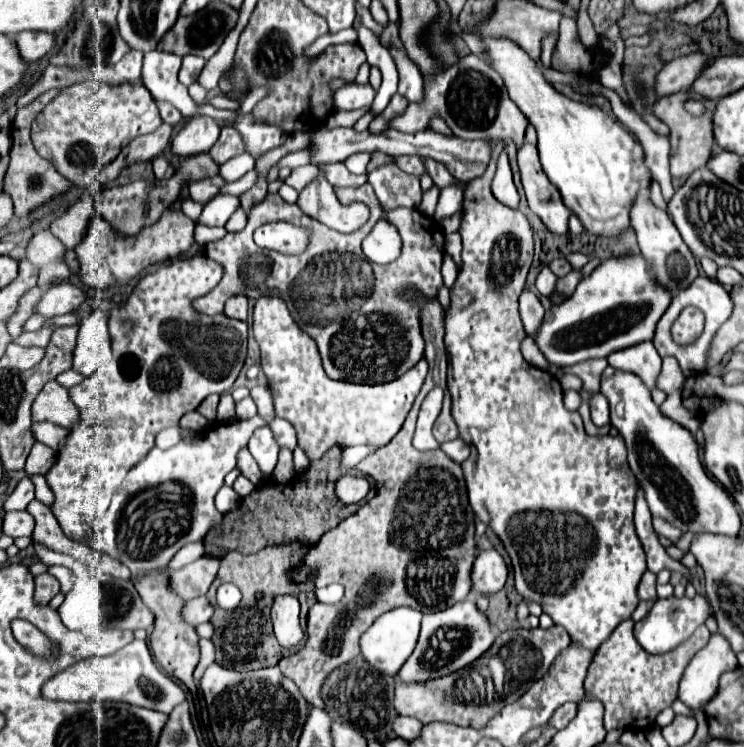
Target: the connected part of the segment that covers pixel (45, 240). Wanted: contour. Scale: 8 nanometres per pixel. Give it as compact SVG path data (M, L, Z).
M41 230L29 242L27 258L39 268L38 286L47 288L51 280L67 280L71 272L63 261L65 246L50 232Z

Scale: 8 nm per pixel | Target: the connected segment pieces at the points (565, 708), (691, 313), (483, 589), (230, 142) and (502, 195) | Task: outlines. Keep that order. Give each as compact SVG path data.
M568 702L560 706L553 714L549 721L549 726L554 727L557 731L564 729L567 724L576 716L578 705Z
M697 308L681 310L679 318L671 326L671 336L677 344L691 344L691 340L699 338L699 332L703 332L703 312Z
M483 550L475 564L473 564L473 592L477 594L491 594L491 592L499 592L505 586L507 580L507 564L503 560L503 556L497 550Z
M223 128L219 140L215 142L215 146L211 148L211 156L215 156L215 160L219 160L221 164L227 162L231 156L235 154L243 154L245 146L241 136L237 134L237 130L233 128Z
M505 150L497 158L497 170L493 176L491 190L493 190L493 196L499 202L503 202L505 206L511 206L511 208L519 206L519 194L517 194L517 188L513 184L513 174L511 174L511 166L509 166Z

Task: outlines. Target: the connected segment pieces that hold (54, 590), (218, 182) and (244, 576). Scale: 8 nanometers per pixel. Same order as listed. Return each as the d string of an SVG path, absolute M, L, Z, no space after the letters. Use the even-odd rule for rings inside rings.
M47 572L39 574L35 578L35 604L49 604L55 594L59 594L59 582Z
M213 176L211 180L203 180L203 182L189 184L191 200L195 200L195 202L199 202L199 204L205 204L205 202L209 202L213 196L217 196L225 184L227 184L227 182L225 182L221 176Z
M293 540L289 544L265 546L263 550L259 550L257 554L251 554L251 556L245 556L239 550L235 550L235 552L229 552L221 560L219 574L217 574L215 582L211 584L207 598L213 600L219 584L233 582L241 588L243 600L241 600L239 608L231 610L231 612L225 612L223 608L215 606L215 616L211 622L215 626L213 644L217 648L219 664L223 664L225 668L243 672L243 670L259 670L259 668L275 666L279 662L279 658L285 654L285 650L275 640L273 622L271 622L271 606L273 606L275 596L295 594L301 602L301 622L307 620L307 610L311 604L315 604L315 584L311 580L297 584L291 580L289 574L293 572L293 568L299 568L303 564L303 558L309 554L309 550L313 546L315 544L301 544L299 540ZM277 564L279 564L279 580L277 580Z

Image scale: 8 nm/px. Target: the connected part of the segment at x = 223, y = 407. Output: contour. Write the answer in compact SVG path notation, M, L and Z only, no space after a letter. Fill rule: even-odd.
M223 394L219 400L219 412L217 412L217 422L233 422L235 418L235 402L231 394Z

